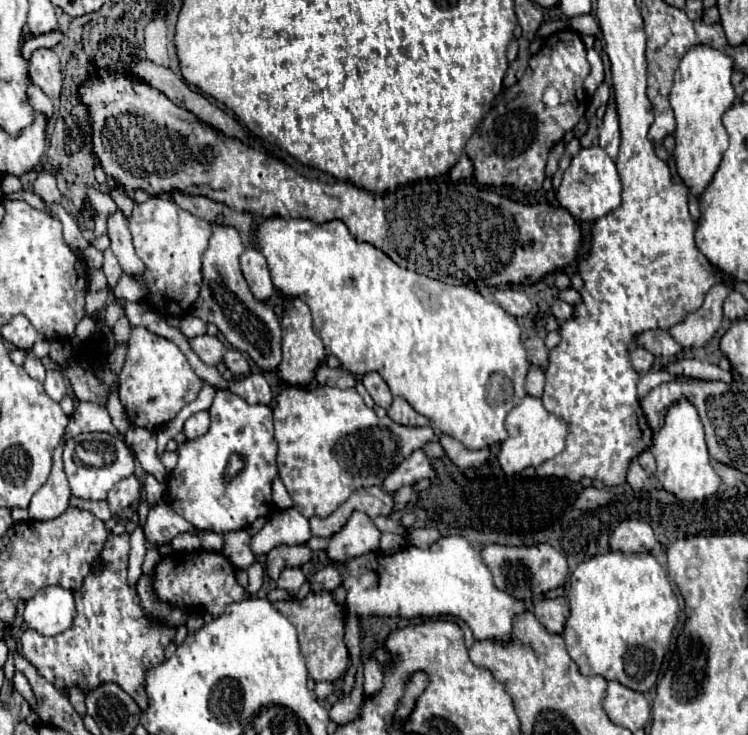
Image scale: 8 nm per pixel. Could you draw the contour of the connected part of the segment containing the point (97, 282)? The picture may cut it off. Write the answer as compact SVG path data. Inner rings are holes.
M94 271L90 277L88 277L88 289L90 291L100 291L104 289L108 283L106 283L106 275L102 271Z

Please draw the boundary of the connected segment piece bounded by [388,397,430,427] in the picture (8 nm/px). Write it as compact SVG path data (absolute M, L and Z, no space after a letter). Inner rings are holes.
M394 397L394 403L390 405L388 409L388 417L400 425L410 425L410 427L424 427L424 425L430 425L430 421L416 413L408 401L404 401L402 397Z

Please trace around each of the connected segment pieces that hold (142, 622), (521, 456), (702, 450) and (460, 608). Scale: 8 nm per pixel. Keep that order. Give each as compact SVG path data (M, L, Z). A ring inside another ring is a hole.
M128 533L110 535L102 549L106 567L100 573L90 573L84 579L82 589L74 595L74 627L54 637L44 637L28 629L20 639L20 649L38 673L58 689L78 685L84 691L92 691L102 683L118 683L144 711L148 707L148 695L144 689L146 671L164 661L164 649L174 639L174 629L162 627L144 617L136 589L126 583L128 549Z
M526 395L524 401L514 407L506 417L506 429L508 439L502 443L498 453L498 463L504 469L504 473L514 475L520 473L526 467L538 467L540 463L556 457L566 447L566 435L568 435L568 423L554 413L546 411L542 405L542 399Z
M682 397L680 401L668 407L664 425L660 431L654 433L650 449L658 465L656 479L662 483L666 491L674 493L678 499L704 499L718 491L720 477L712 469L708 447L704 441L704 429L696 413L696 407L688 397Z
M460 535L438 539L428 549L406 547L390 557L380 551L350 559L348 577L342 587L348 591L348 613L358 617L440 617L452 615L470 627L474 639L508 643L512 639L512 619L526 613L528 605L502 589L496 589L492 571L470 541Z

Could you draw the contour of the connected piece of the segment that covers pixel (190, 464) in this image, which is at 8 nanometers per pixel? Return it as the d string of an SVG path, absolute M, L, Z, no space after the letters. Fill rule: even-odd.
M216 391L214 397L208 433L178 447L180 459L168 479L168 503L196 529L222 535L248 529L256 517L274 513L270 483L278 475L278 467L272 409L268 405L250 405L230 391ZM234 455L238 455L242 467L228 473Z

